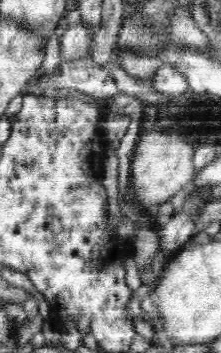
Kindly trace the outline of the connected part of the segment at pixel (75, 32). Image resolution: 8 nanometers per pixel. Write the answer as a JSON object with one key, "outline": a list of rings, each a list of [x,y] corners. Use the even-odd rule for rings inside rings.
{"outline":[[[82,21],[72,22],[63,32],[59,41],[60,60],[63,62],[82,59],[89,55],[91,38],[90,26]]]}

